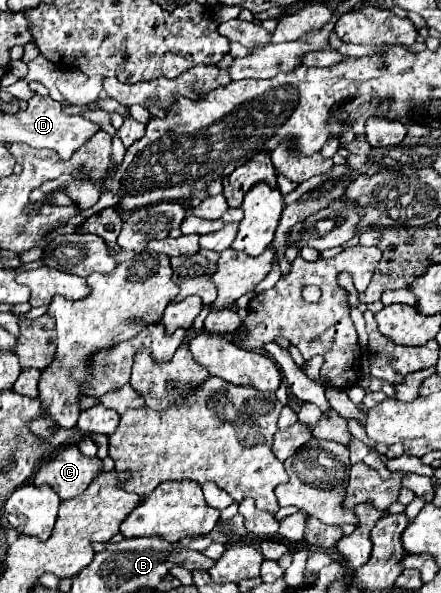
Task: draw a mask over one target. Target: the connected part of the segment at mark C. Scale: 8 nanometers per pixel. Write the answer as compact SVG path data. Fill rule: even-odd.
M67 444L43 462L33 478L33 484L49 484L61 500L67 500L83 494L101 470L103 462L99 458L87 458L75 444Z

